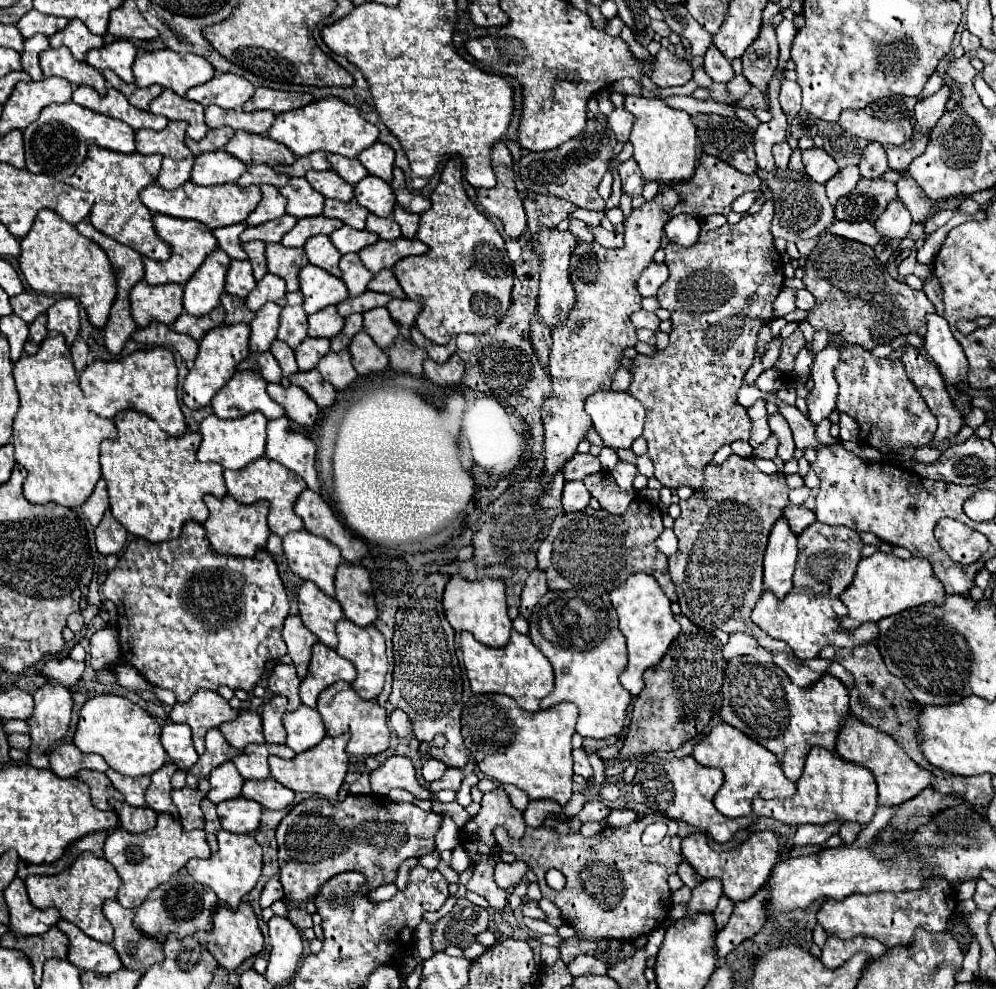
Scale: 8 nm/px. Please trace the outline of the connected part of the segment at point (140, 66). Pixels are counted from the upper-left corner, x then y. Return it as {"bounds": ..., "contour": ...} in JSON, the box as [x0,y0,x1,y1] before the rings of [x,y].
{"bounds":[132,49,214,97],"contour":[[[170,49],[148,51],[142,57],[136,57],[132,71],[134,71],[138,87],[150,87],[150,85],[156,83],[164,89],[172,89],[180,97],[184,97],[188,89],[192,89],[196,85],[202,85],[202,83],[206,83],[214,77],[214,67],[210,67],[210,63],[206,59],[202,59],[200,55],[176,53],[176,51],[170,51]]]}

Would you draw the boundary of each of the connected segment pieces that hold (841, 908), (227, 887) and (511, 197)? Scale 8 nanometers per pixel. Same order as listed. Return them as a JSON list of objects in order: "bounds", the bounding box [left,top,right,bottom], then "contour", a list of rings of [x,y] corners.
[{"bounds":[816,877,956,947],"contour":[[[936,877],[934,881],[928,881],[924,889],[918,891],[904,891],[904,893],[852,893],[850,897],[836,901],[836,899],[826,899],[816,913],[818,923],[824,927],[828,935],[834,935],[838,939],[854,939],[858,935],[874,937],[886,947],[894,945],[906,945],[914,937],[916,927],[924,927],[926,931],[944,931],[950,913],[956,907],[956,891],[952,889],[950,883],[944,879]]]},{"bounds":[186,831,262,909],"contour":[[[220,831],[218,833],[218,853],[210,855],[208,859],[190,859],[186,863],[188,873],[198,881],[208,885],[220,901],[228,903],[232,909],[240,905],[242,897],[250,893],[262,873],[262,847],[254,841],[252,835],[238,835],[230,831]]]},{"bounds":[478,141,526,239],"contour":[[[502,141],[494,145],[492,167],[498,185],[494,189],[478,189],[478,201],[486,213],[504,223],[504,229],[512,239],[518,239],[526,231],[526,211],[522,211],[522,199],[514,183],[512,155]]]}]

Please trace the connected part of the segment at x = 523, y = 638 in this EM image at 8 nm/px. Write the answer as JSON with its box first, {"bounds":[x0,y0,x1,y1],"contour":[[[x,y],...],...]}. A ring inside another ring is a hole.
{"bounds":[460,631,554,713],"contour":[[[512,631],[510,643],[500,649],[492,649],[482,645],[470,633],[462,633],[460,647],[464,655],[464,667],[470,679],[470,687],[474,693],[502,693],[512,697],[524,711],[536,713],[540,711],[540,699],[546,697],[554,689],[554,673],[550,661],[530,643],[528,635],[520,635]]]}

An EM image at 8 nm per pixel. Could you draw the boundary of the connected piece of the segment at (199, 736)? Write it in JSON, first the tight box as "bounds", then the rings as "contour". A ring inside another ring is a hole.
{"bounds":[170,689,238,753],"contour":[[[200,689],[186,703],[176,703],[170,711],[170,719],[174,723],[186,723],[192,729],[194,749],[204,753],[204,735],[212,727],[220,727],[226,721],[232,721],[238,715],[226,699],[222,699],[216,691]]]}

